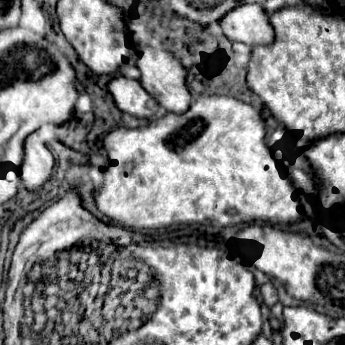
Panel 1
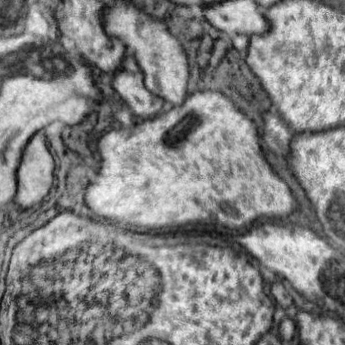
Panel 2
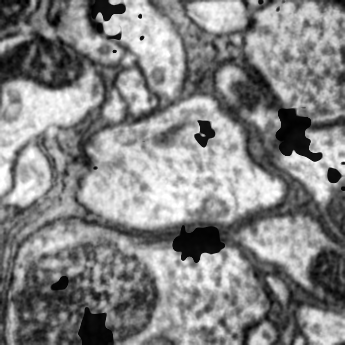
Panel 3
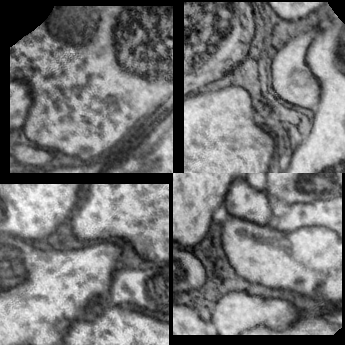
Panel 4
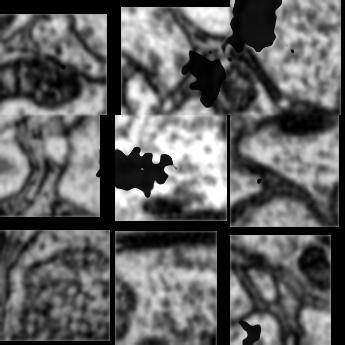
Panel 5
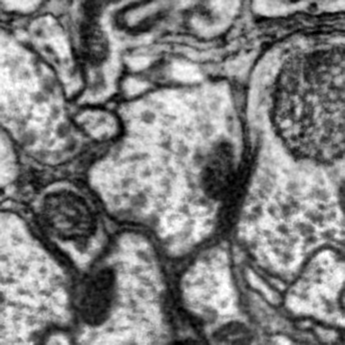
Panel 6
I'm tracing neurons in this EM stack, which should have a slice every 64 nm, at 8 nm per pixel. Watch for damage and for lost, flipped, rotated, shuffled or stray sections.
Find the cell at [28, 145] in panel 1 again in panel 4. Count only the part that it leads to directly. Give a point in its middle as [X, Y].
[291, 78]

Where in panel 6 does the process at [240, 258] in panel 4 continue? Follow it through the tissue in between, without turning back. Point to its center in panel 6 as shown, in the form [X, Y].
[19, 91]

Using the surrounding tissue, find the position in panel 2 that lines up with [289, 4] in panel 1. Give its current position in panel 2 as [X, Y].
[293, 0]

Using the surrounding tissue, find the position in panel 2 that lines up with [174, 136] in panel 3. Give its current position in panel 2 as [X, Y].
[177, 134]

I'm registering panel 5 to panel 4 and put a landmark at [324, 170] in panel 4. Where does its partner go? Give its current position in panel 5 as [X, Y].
[51, 102]

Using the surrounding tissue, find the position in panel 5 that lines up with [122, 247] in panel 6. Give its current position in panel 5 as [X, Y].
[249, 132]

